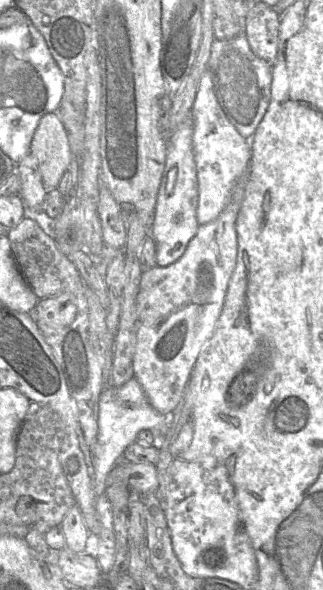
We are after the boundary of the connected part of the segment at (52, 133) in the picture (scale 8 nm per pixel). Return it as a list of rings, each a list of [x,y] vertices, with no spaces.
[[[57,112],[45,114],[31,140],[30,151],[37,160],[47,189],[57,185],[72,161],[67,131]]]

